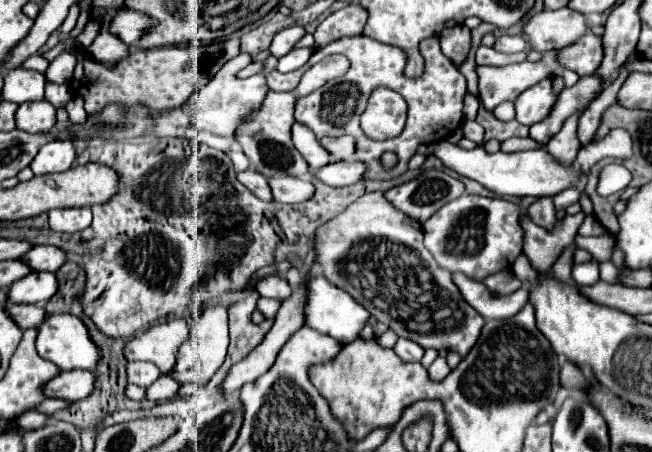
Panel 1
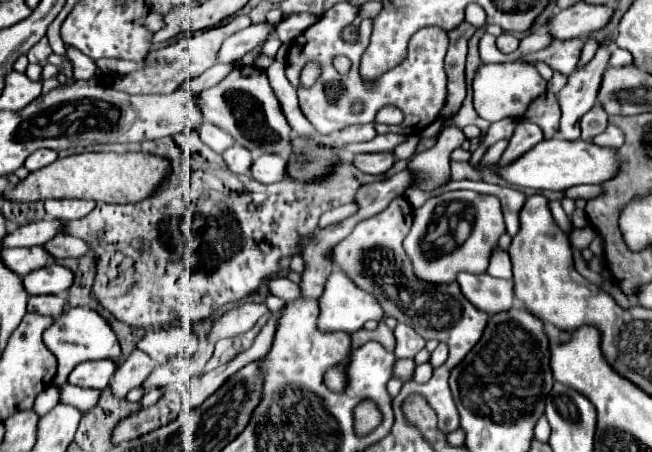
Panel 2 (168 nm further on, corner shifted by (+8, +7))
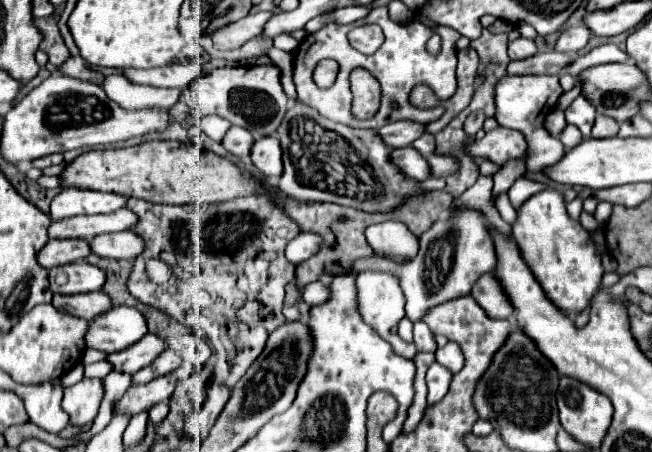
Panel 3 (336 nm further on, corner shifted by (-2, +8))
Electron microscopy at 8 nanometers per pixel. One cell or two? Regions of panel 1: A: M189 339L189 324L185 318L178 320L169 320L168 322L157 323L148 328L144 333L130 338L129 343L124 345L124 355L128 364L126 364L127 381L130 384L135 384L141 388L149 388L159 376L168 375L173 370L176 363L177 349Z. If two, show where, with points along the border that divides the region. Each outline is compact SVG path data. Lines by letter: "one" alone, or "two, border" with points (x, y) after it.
A: two, border (128, 361), (151, 361), (162, 374)

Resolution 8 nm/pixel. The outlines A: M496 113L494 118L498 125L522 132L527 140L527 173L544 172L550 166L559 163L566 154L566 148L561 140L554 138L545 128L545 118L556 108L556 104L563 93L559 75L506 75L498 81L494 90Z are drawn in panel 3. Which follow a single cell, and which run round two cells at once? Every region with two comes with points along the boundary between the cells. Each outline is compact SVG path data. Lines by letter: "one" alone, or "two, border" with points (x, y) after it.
A: one

